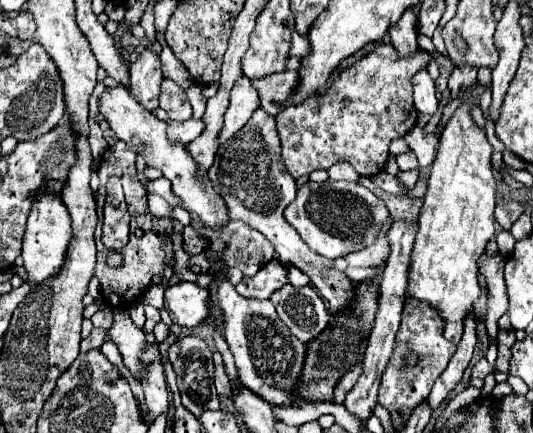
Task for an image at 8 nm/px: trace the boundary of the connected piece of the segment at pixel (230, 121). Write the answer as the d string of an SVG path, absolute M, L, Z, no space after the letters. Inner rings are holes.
M242 75L232 87L230 107L224 117L224 129L220 133L220 143L228 141L238 129L242 129L258 107L260 107L258 91L254 89L252 81L246 75Z

